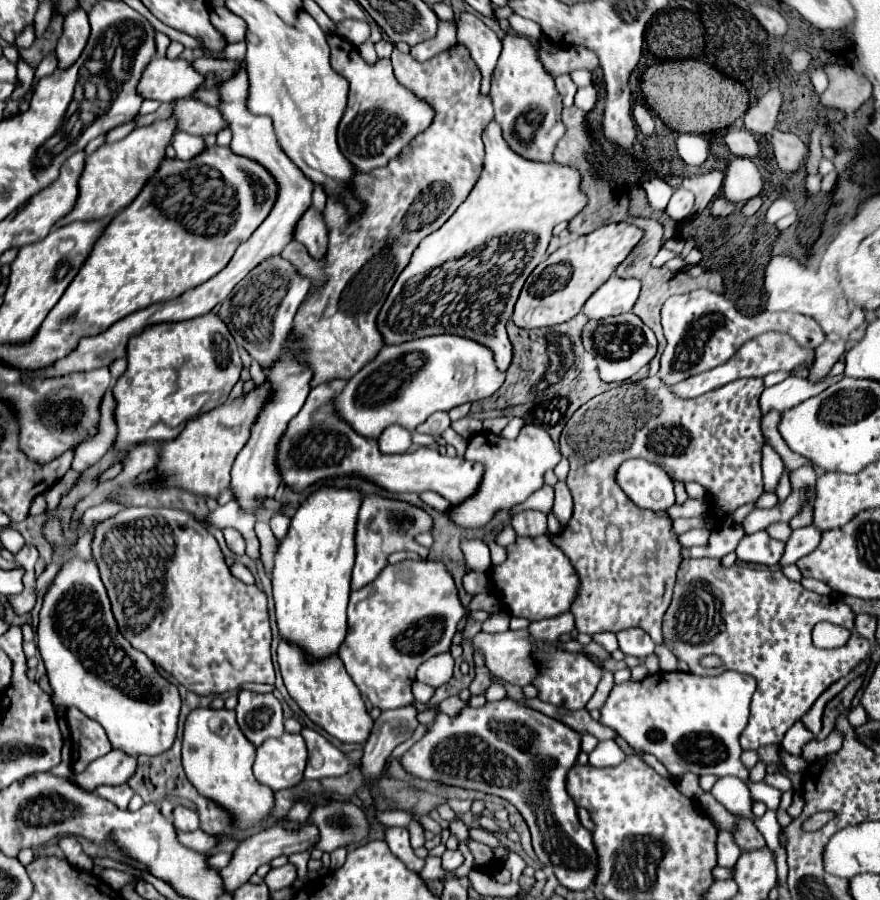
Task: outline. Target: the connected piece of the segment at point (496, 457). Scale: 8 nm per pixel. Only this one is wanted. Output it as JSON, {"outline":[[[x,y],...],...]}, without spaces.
{"outline":[[[523,425],[519,437],[513,441],[489,431],[481,431],[469,439],[465,459],[485,465],[485,473],[481,485],[477,487],[477,493],[473,493],[473,497],[467,497],[461,505],[453,505],[449,509],[449,519],[465,529],[483,529],[491,523],[497,511],[511,509],[535,493],[543,485],[543,473],[561,461],[561,453],[545,429],[537,425]]]}

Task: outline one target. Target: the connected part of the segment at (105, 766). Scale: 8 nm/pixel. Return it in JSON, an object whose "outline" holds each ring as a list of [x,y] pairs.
{"outline":[[[111,751],[105,757],[93,761],[85,769],[85,773],[73,775],[73,783],[89,791],[95,791],[97,785],[119,785],[133,775],[135,765],[137,765],[135,757],[127,757],[121,751]]]}

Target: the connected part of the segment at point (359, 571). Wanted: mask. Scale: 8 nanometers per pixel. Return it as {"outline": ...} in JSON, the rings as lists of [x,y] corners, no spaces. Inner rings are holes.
{"outline":[[[367,497],[361,503],[359,517],[357,517],[357,531],[355,531],[355,567],[353,567],[353,581],[351,589],[357,591],[365,585],[369,585],[379,571],[387,565],[387,557],[395,551],[415,551],[421,557],[427,557],[427,549],[413,541],[417,533],[431,529],[431,517],[409,503],[395,501],[395,499],[383,499],[383,497]]]}

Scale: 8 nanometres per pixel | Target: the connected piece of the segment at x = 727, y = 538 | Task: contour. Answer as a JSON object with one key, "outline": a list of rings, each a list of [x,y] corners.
{"outline":[[[741,525],[721,529],[721,531],[713,531],[707,545],[681,549],[681,557],[683,559],[689,559],[689,557],[717,557],[717,559],[721,559],[727,553],[735,551],[741,537],[743,537],[743,527]]]}

